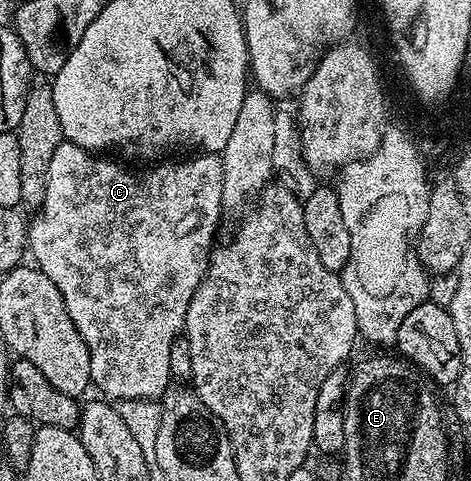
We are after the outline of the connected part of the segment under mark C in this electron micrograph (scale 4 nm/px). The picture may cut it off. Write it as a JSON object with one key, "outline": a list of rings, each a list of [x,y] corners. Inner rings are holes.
{"outline":[[[63,142],[55,154],[51,154],[51,166],[47,166],[47,190],[43,194],[43,202],[36,209],[37,216],[28,221],[29,246],[32,263],[40,268],[51,282],[55,282],[55,290],[63,298],[67,314],[75,324],[75,330],[83,338],[87,350],[91,354],[91,384],[98,388],[102,397],[110,401],[118,400],[153,400],[165,395],[166,388],[170,387],[169,375],[173,372],[173,343],[185,330],[187,306],[191,306],[191,298],[197,287],[203,282],[205,271],[209,269],[209,253],[215,247],[218,239],[217,227],[223,221],[221,203],[223,202],[223,166],[220,155],[193,154],[190,160],[181,160],[178,164],[157,162],[152,166],[141,166],[136,172],[133,168],[124,168],[113,158],[106,158],[96,152],[88,152],[74,144]]]}

